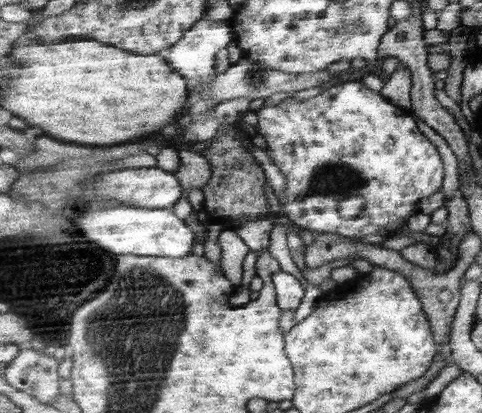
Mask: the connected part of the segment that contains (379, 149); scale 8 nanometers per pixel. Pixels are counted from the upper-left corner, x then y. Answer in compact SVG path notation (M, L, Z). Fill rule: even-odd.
M363 79L354 80L333 86L329 90L325 90L317 97L304 102L295 101L295 99L287 99L280 105L264 106L261 110L256 111L259 117L259 132L265 137L268 147L267 153L273 159L274 163L281 169L287 179L287 198L285 200L282 212L297 226L316 231L319 233L334 233L347 236L348 238L365 237L365 235L382 235L385 238L390 238L393 235L400 235L400 229L416 213L417 206L421 199L435 195L437 191L443 189L445 183L445 161L441 151L437 149L437 145L419 129L417 121L413 119L412 113L409 110L401 109L393 103L389 103L381 92L371 89L365 85ZM352 195L362 195L367 199L367 207L365 213L361 217L355 219L347 219L341 215L339 205L345 198Z

